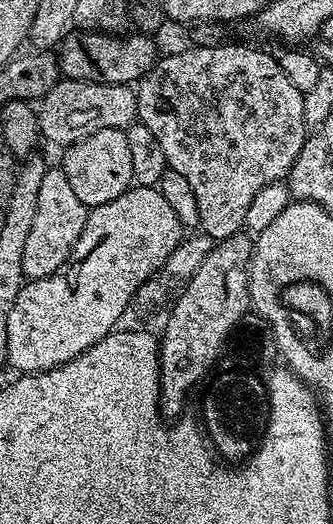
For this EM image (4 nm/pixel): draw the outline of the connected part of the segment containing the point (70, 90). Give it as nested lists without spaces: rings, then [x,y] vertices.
[[[61,79],[37,105],[39,131],[55,145],[70,147],[102,129],[122,129],[136,120],[139,108],[131,85],[106,85]]]

